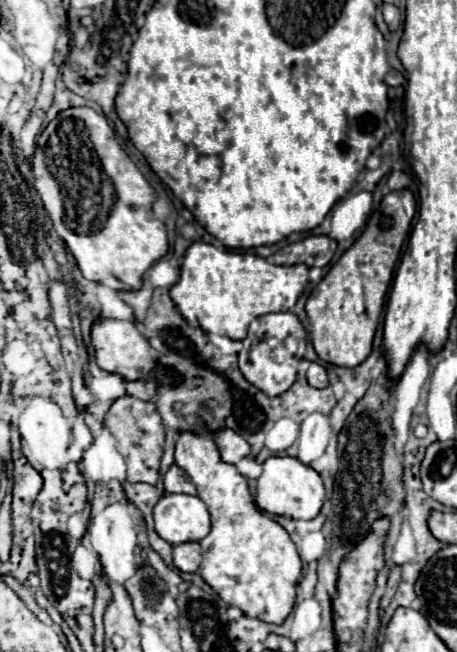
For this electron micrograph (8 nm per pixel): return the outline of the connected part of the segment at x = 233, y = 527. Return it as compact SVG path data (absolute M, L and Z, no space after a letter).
M181 431L175 443L175 465L179 465L195 483L199 499L207 505L211 513L211 531L205 539L201 539L203 561L199 567L199 575L207 585L211 585L217 595L227 603L239 607L247 617L261 619L265 623L281 625L293 609L295 603L295 585L301 577L301 559L297 549L287 535L287 531L269 519L253 501L245 477L237 471L235 465L229 465L221 459L219 449L211 437L197 435L193 431Z

